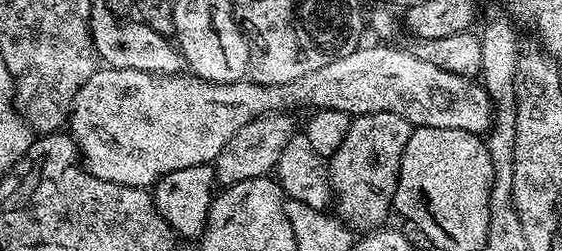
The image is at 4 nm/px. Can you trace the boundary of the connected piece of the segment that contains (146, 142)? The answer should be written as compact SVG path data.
M374 43L375 45L362 45L356 51L347 53L347 57L339 57L331 61L331 65L323 65L323 69L315 69L315 73L307 73L295 81L287 81L283 85L267 85L264 87L261 83L252 81L242 81L240 83L209 83L205 79L198 79L192 73L182 73L178 75L161 75L155 72L140 72L139 69L123 69L106 66L104 69L98 69L93 76L84 83L79 89L79 93L73 99L73 107L69 110L67 120L68 134L73 136L77 142L77 150L84 162L85 168L95 177L103 181L111 181L119 185L128 187L152 188L154 183L159 182L167 173L175 173L175 169L187 169L191 165L203 165L204 163L212 164L219 157L219 153L235 137L243 125L247 125L251 120L258 119L264 115L274 113L293 113L296 107L309 107L308 109L335 109L339 113L347 113L350 117L365 115L371 113L396 113L408 121L413 127L425 128L453 128L463 129L473 134L484 134L491 128L493 120L493 107L491 98L488 95L484 84L475 80L472 76L451 73L449 70L436 68L435 65L423 61L412 50L405 51L397 47L391 47L389 43Z

